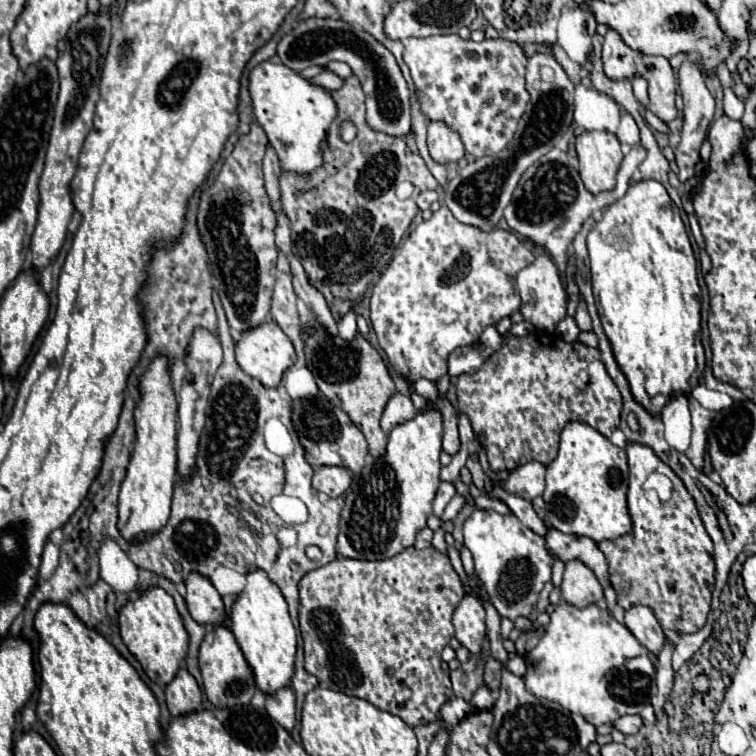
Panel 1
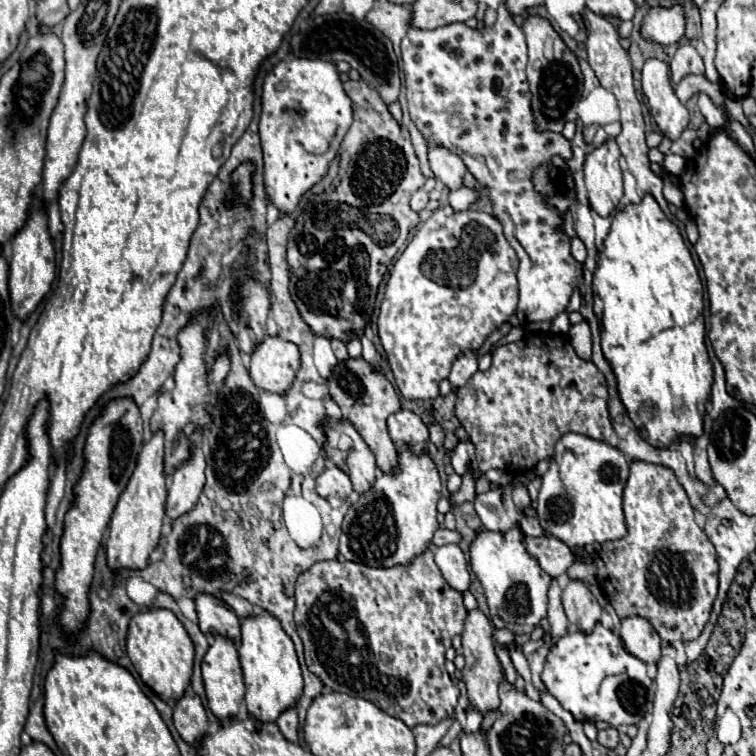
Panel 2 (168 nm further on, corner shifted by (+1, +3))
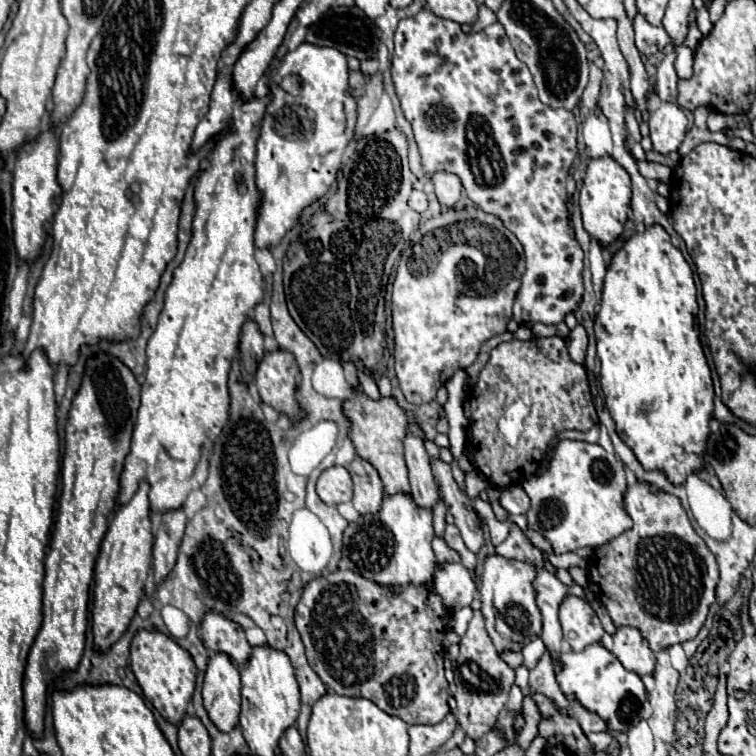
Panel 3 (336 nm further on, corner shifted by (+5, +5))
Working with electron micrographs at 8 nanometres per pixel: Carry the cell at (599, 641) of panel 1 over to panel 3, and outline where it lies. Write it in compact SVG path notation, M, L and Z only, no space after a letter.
M592 643L584 651L568 651L560 655L562 669L556 673L556 681L564 695L576 695L576 701L602 717L610 731L628 731L636 721L648 719L652 709L646 701L646 687L642 677L628 671L602 643Z

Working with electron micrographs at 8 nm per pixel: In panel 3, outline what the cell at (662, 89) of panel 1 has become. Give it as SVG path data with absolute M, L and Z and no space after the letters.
M660 103L660 107L650 113L648 127L650 127L650 139L654 145L654 151L672 153L680 147L684 139L688 119L680 109L680 105Z

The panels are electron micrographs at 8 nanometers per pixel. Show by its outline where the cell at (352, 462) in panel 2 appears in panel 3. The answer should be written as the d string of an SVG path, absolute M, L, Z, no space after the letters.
M354 457L352 463L346 465L346 469L354 481L354 507L360 513L376 513L384 497L384 485L380 481L378 471L370 465L370 461L362 457Z

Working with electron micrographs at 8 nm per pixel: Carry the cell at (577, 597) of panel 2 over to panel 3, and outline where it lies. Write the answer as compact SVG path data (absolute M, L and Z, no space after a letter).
M568 595L560 605L560 625L564 639L574 651L582 651L592 643L600 643L604 629L594 609L582 599Z

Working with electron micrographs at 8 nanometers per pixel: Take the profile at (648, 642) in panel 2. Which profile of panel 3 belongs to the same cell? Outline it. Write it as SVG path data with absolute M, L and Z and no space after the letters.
M618 627L614 633L614 649L612 653L620 659L620 663L638 673L646 675L654 671L656 655L652 653L648 641L634 627Z

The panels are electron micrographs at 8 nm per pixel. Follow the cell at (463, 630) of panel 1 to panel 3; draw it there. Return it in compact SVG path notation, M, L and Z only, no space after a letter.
M474 611L468 631L460 639L460 655L456 659L454 683L456 683L454 699L458 703L458 723L466 731L466 735L476 741L492 729L498 713L508 701L508 691L514 683L514 671L500 659L498 651L494 649L480 611Z

